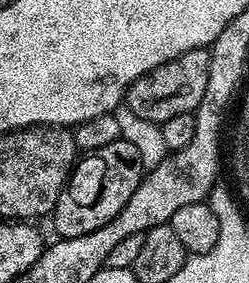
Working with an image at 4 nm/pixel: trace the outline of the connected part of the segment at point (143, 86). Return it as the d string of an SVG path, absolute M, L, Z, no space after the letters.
M195 49L186 51L186 55L178 55L142 75L139 79L132 82L126 94L126 104L130 111L134 111L141 119L161 123L183 113L195 114L198 103L202 103L202 95L206 95L206 83L210 80L210 59L211 52L208 49Z

